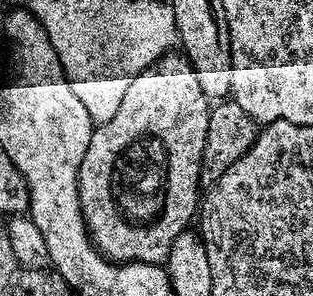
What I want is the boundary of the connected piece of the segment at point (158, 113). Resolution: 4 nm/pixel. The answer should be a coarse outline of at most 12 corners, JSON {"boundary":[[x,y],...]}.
{"boundary":[[182,53],[132,80],[78,169],[104,255],[163,264],[212,103]]}

